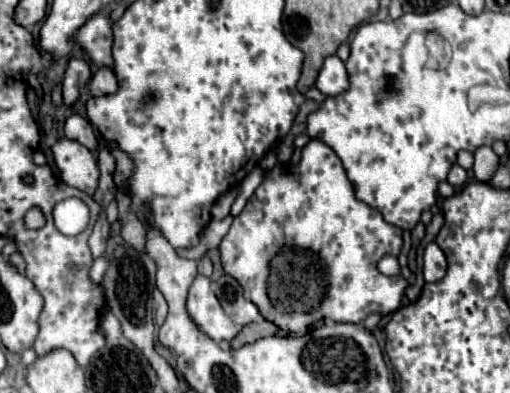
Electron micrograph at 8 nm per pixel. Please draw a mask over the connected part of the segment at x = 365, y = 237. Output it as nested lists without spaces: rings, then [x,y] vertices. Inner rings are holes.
[[[314,138],[302,148],[298,166],[278,164],[266,174],[264,182],[248,198],[246,208],[234,218],[228,234],[222,238],[220,256],[224,272],[240,282],[246,300],[254,302],[268,322],[292,334],[304,334],[308,326],[324,318],[360,324],[372,312],[388,316],[398,310],[408,282],[400,276],[390,278],[380,274],[376,264],[382,256],[396,254],[400,246],[402,230],[390,226],[378,210],[354,196],[354,188],[334,150]],[[284,246],[308,250],[324,262],[330,290],[324,294],[326,298],[322,298],[318,312],[278,310],[268,296],[270,262]]]

